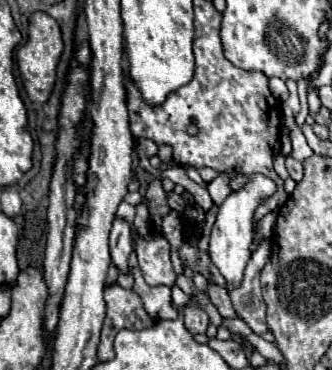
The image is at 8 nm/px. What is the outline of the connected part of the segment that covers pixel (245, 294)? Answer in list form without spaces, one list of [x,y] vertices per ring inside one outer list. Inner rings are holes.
[[[261,241],[261,247],[251,255],[247,269],[245,269],[245,277],[239,289],[235,289],[233,293],[229,293],[231,303],[237,311],[237,315],[263,339],[267,339],[269,343],[275,343],[273,333],[267,329],[267,321],[265,321],[265,301],[261,297],[261,289],[259,289],[259,273],[267,263],[267,257],[271,255],[269,243]]]

